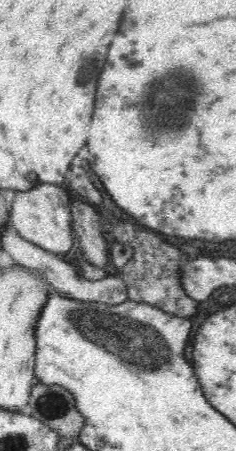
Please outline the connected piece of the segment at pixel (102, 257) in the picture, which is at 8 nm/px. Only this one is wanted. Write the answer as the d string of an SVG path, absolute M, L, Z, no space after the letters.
M71 195L71 216L73 236L79 241L83 262L105 268L110 259L107 240L103 237L100 225L100 210Z

